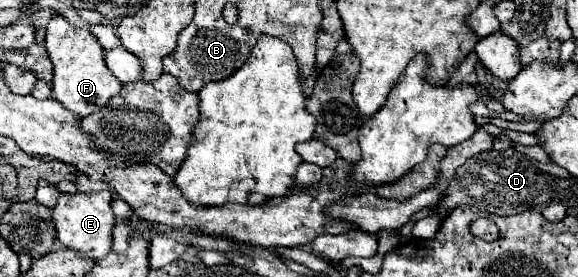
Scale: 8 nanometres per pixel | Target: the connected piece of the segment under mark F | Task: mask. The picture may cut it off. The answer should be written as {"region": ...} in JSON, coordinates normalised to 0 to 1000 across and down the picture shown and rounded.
{"region":[[[95,58],[81,87],[78,173],[92,238],[92,339],[126,412],[151,419],[175,397],[196,339],[206,339],[209,296],[185,253],[178,173],[157,116],[119,87],[109,58]]]}

